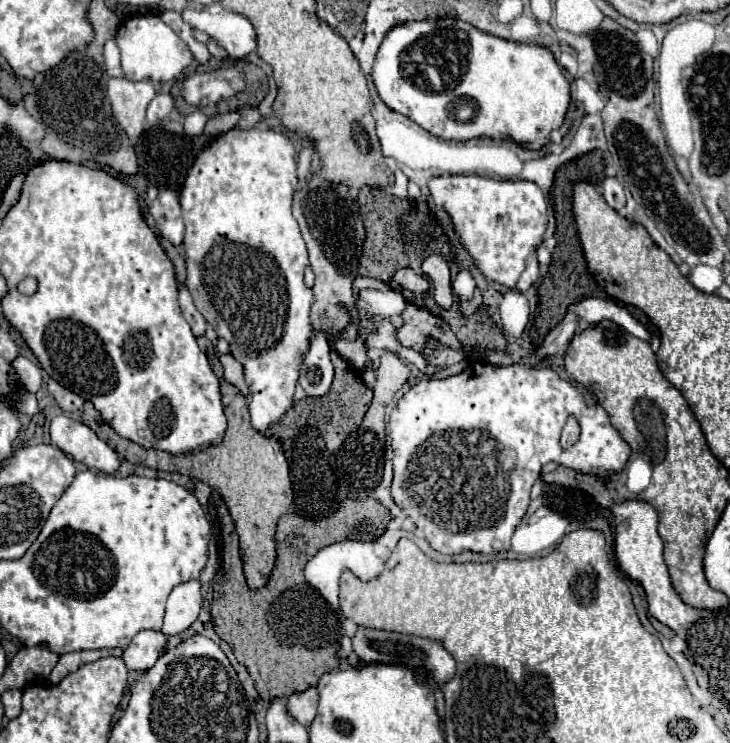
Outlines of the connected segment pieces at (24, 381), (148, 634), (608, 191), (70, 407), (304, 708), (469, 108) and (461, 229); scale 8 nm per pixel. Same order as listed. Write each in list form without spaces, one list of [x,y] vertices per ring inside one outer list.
[[[20,356],[14,362],[16,372],[20,374],[20,386],[24,386],[24,390],[28,392],[38,392],[42,386],[42,370],[38,364],[30,362],[28,358]]]
[[[142,630],[136,634],[132,644],[124,650],[122,660],[126,662],[128,670],[146,672],[156,664],[156,660],[164,654],[166,636],[158,630]]]
[[[604,178],[602,196],[608,202],[608,206],[614,208],[614,210],[620,210],[624,206],[624,202],[626,202],[624,188],[622,188],[622,184],[616,178]]]
[[[48,380],[48,392],[56,398],[56,402],[58,402],[58,406],[62,408],[62,410],[66,410],[66,412],[76,412],[76,410],[80,410],[82,406],[84,406],[84,398],[80,398],[78,394],[74,394],[74,392],[70,392],[68,388],[64,388],[62,384],[58,384],[56,380]]]
[[[308,688],[300,694],[292,694],[288,698],[288,712],[292,718],[296,718],[302,726],[310,726],[314,716],[316,716],[316,706],[318,706],[318,690]]]
[[[438,18],[394,26],[376,54],[372,80],[382,102],[390,110],[408,116],[438,138],[460,142],[488,136],[514,140],[518,144],[526,144],[530,150],[538,150],[550,142],[550,132],[564,122],[564,114],[570,104],[570,84],[548,48],[504,40],[500,36],[480,32],[458,18]]]
[[[452,174],[434,176],[428,186],[436,204],[450,214],[456,234],[488,280],[496,280],[512,290],[526,290],[534,284],[538,274],[532,276],[526,274],[526,270],[542,242],[548,222],[547,198],[534,182]]]

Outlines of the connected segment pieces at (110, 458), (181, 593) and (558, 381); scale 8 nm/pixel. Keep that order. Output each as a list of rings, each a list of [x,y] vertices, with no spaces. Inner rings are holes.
[[[64,414],[52,420],[50,438],[54,446],[64,450],[76,462],[86,464],[90,470],[114,474],[120,466],[116,452],[104,440],[100,440],[86,424]]]
[[[188,580],[184,584],[174,586],[168,602],[166,602],[166,616],[162,632],[166,636],[178,634],[190,628],[190,624],[198,618],[202,606],[202,594],[200,594],[200,582]]]
[[[472,362],[464,372],[456,374],[456,376],[448,376],[442,380],[420,380],[418,384],[412,386],[412,392],[404,392],[404,396],[398,400],[398,404],[392,410],[390,416],[390,438],[392,438],[392,450],[394,450],[394,480],[392,480],[392,498],[396,502],[396,506],[402,508],[402,512],[412,518],[412,522],[424,532],[426,540],[430,542],[430,546],[442,554],[454,556],[460,552],[478,552],[478,554],[502,554],[510,550],[510,536],[512,530],[518,526],[518,522],[522,520],[522,516],[526,514],[526,508],[530,504],[530,488],[532,484],[538,480],[540,470],[544,464],[548,464],[550,460],[560,460],[560,464],[564,464],[570,470],[576,470],[580,474],[590,474],[590,476],[598,476],[602,480],[610,480],[614,474],[622,472],[624,466],[630,460],[632,448],[630,444],[618,434],[618,430],[610,424],[608,414],[602,406],[588,406],[582,392],[568,380],[560,378],[556,370],[552,368],[528,368],[524,364],[510,364],[510,366],[494,366],[488,362]],[[568,416],[574,416],[580,424],[580,438],[578,442],[570,448],[570,450],[562,450],[560,446],[560,434],[562,428],[568,420]]]

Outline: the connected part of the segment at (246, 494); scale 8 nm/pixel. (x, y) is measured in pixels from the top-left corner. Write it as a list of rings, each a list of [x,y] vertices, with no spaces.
[[[204,336],[198,338],[198,344],[200,344],[200,348],[206,348],[212,370],[220,378],[224,412],[228,418],[228,428],[226,428],[224,440],[220,446],[210,446],[206,450],[198,450],[192,454],[180,454],[180,456],[158,450],[154,468],[164,470],[164,472],[180,472],[184,476],[192,476],[192,478],[216,488],[222,494],[222,498],[230,510],[230,516],[236,524],[236,532],[240,536],[240,554],[242,554],[242,562],[244,562],[244,576],[248,580],[248,586],[252,590],[256,590],[268,582],[268,576],[274,568],[276,522],[282,514],[286,514],[290,510],[290,504],[294,498],[288,462],[284,458],[284,450],[282,450],[278,438],[266,438],[250,424],[248,400],[246,400],[246,396],[240,394],[240,390],[236,390],[236,386],[224,382],[224,378],[222,378],[224,368],[216,356],[214,344]]]

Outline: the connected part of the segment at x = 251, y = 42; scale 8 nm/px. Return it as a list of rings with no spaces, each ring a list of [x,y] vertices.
[[[186,8],[184,22],[214,38],[234,60],[240,60],[258,48],[256,32],[242,14],[210,14],[208,10]]]

